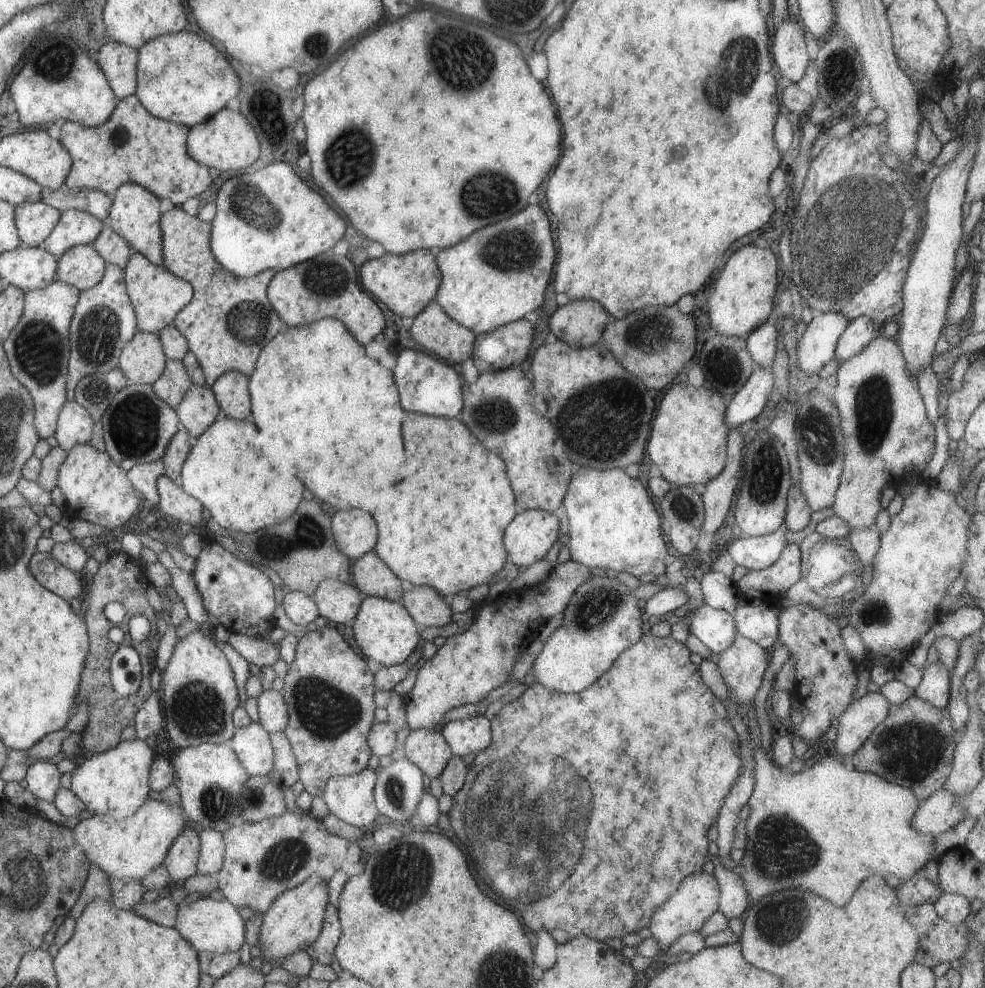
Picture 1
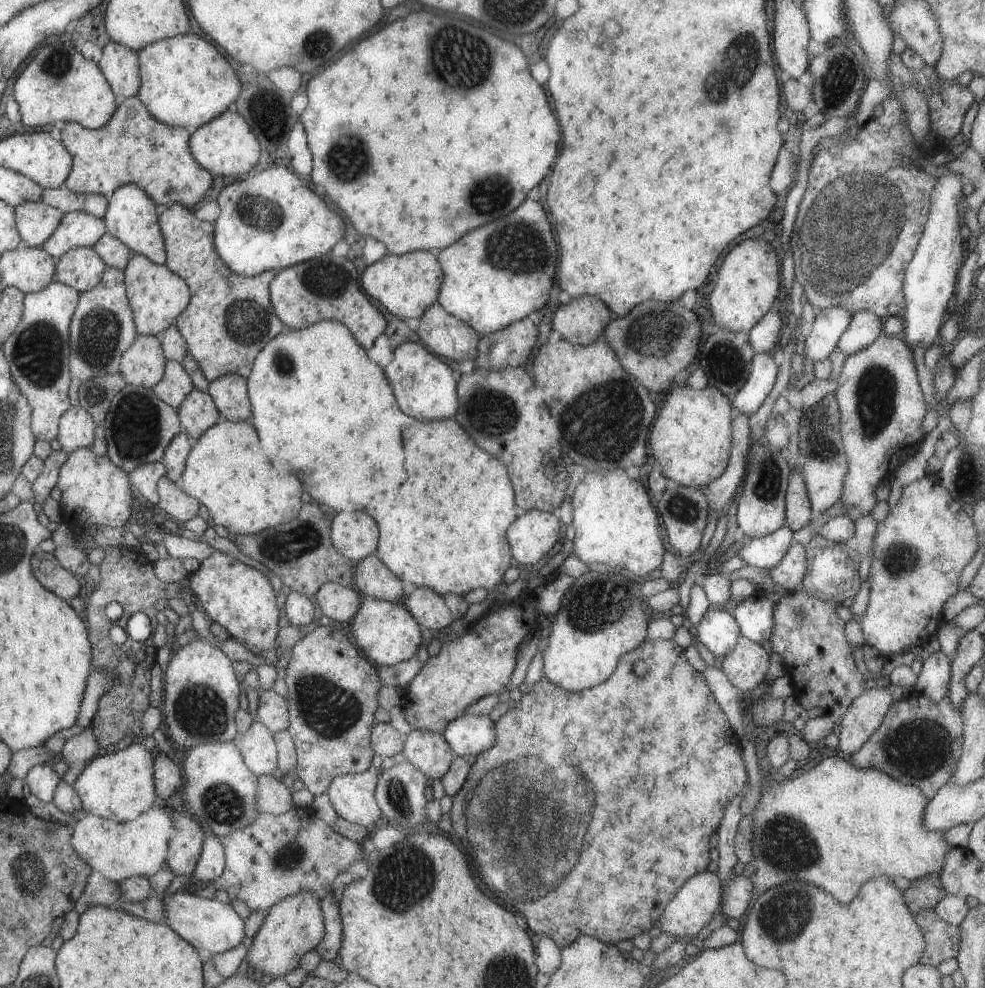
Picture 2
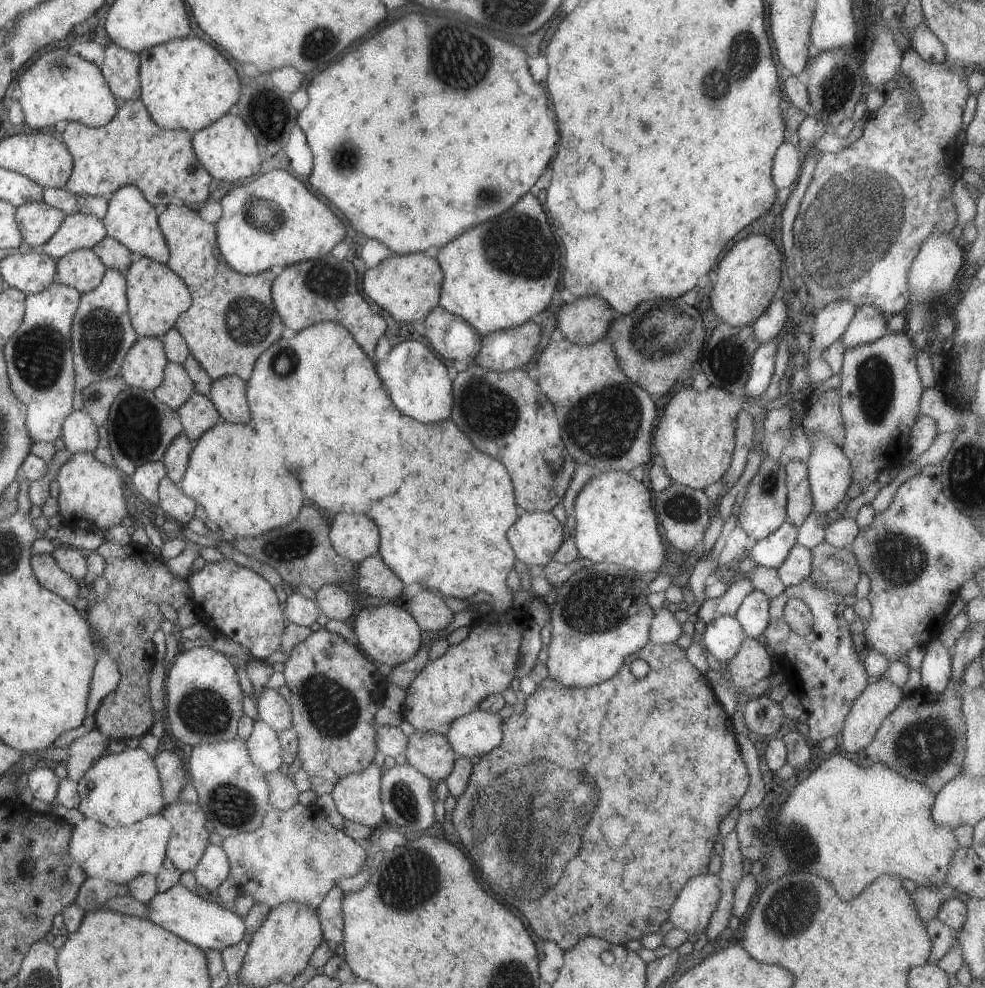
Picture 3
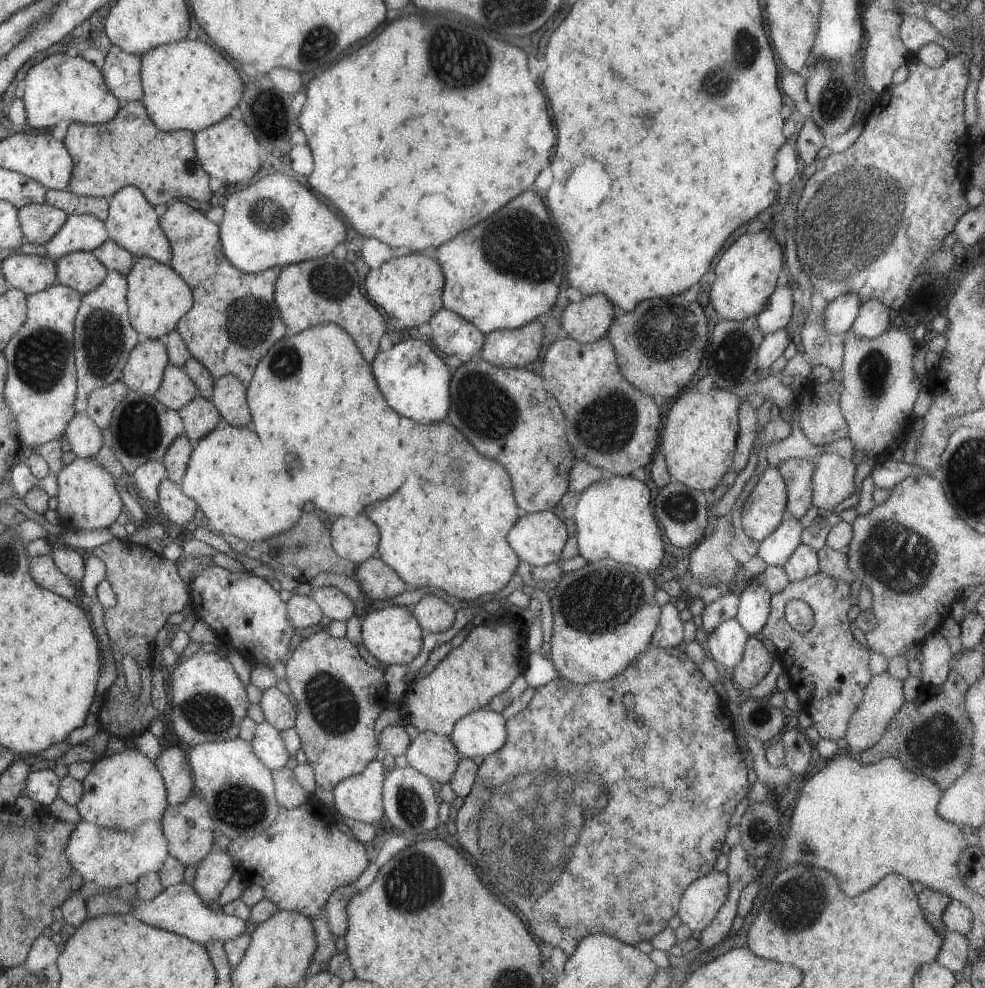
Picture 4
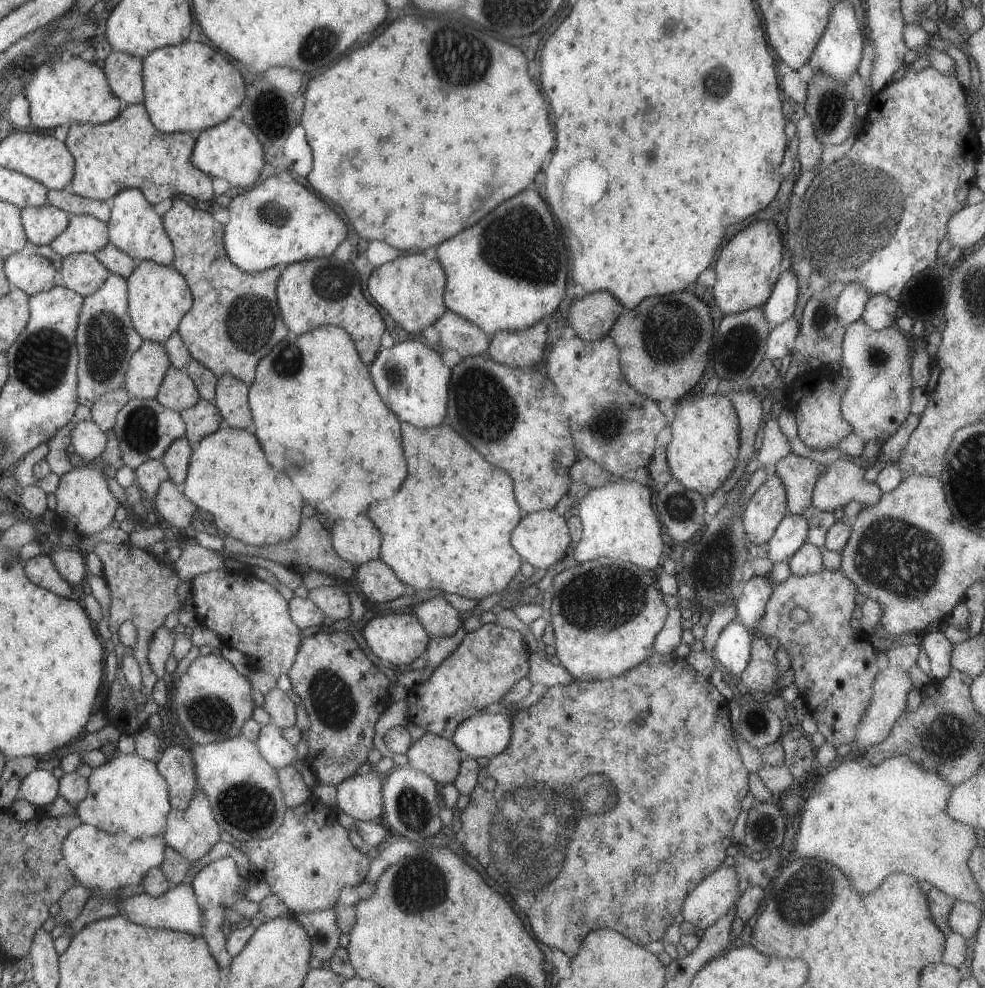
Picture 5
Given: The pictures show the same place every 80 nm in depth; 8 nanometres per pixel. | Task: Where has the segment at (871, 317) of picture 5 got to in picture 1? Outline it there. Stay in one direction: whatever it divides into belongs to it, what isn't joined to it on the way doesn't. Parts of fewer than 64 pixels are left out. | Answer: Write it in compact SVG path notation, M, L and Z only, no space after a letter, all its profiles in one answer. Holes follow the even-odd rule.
M865 316L849 321L848 326L837 340L834 358L839 360L839 363L849 360L855 354L859 354L869 344L871 338L875 338L879 334L879 332L875 332L873 322Z

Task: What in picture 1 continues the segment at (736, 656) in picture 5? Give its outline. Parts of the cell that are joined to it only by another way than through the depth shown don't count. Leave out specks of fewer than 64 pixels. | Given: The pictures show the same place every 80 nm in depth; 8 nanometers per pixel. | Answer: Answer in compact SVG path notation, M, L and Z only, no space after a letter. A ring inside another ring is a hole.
M700 604L687 622L690 634L705 645L714 657L727 650L736 638L732 614L730 609L724 607Z

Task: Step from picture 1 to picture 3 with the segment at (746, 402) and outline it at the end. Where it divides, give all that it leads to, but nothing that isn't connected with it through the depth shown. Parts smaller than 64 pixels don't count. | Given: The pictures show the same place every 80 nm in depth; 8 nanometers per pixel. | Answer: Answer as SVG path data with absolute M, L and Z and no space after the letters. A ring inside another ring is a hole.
M773 337L766 343L758 345L752 356L752 369L744 386L744 394L748 397L763 396L773 372L773 358L780 337Z

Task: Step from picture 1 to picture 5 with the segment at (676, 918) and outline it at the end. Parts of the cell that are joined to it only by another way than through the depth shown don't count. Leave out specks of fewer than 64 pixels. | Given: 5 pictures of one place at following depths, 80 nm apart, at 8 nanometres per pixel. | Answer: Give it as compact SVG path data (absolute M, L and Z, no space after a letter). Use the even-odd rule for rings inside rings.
M724 864L706 876L692 891L689 891L687 898L683 901L680 912L685 921L698 928L706 929L711 926L719 917L727 914L735 908L739 898L738 876L735 867L726 867Z

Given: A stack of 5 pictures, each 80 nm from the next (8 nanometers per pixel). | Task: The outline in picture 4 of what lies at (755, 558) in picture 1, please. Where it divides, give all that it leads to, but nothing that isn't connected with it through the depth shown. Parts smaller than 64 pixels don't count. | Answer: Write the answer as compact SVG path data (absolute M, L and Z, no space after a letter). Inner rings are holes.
M786 515L769 536L757 542L756 555L767 565L782 567L801 544L801 533L800 520Z

